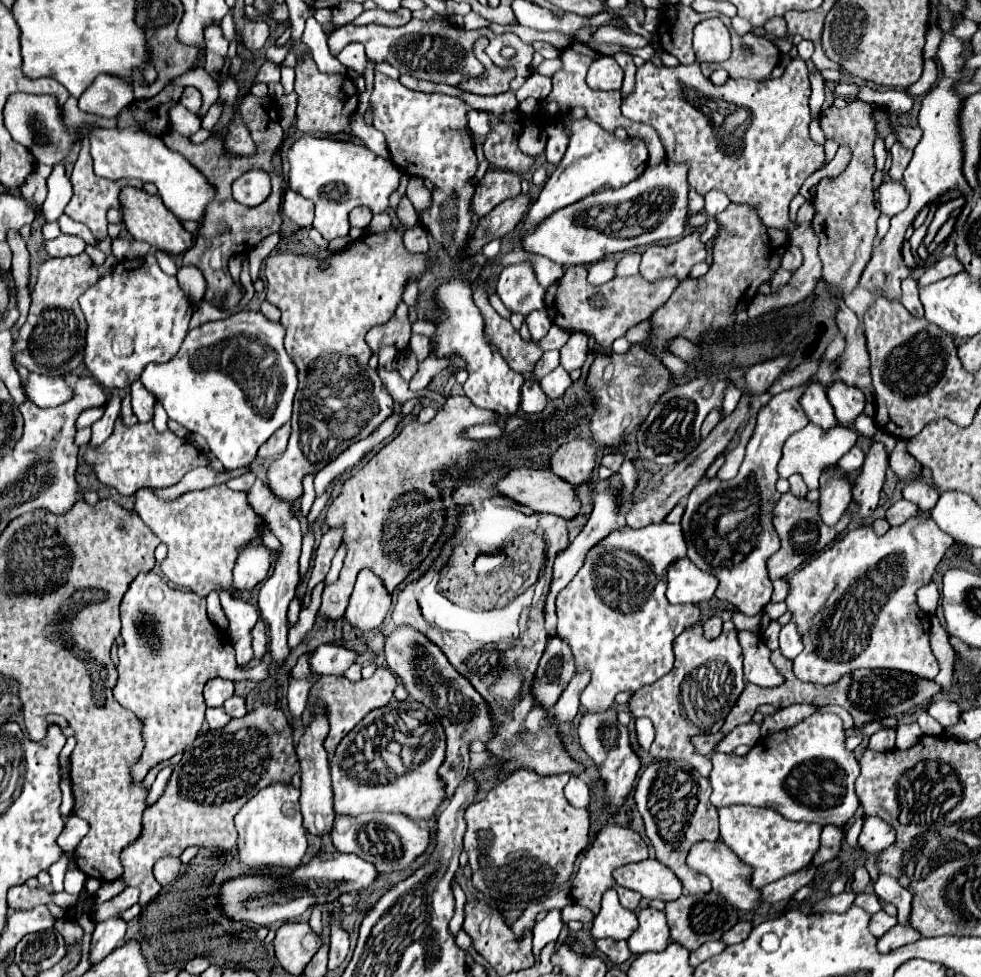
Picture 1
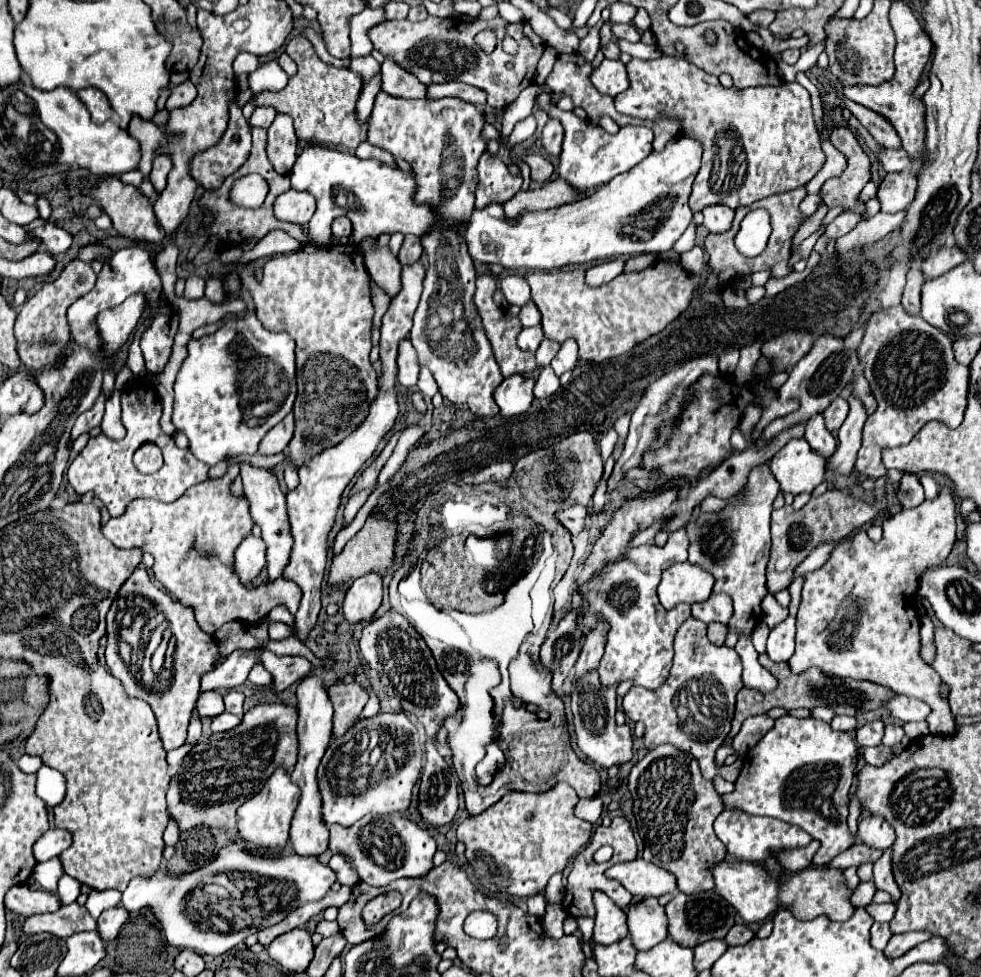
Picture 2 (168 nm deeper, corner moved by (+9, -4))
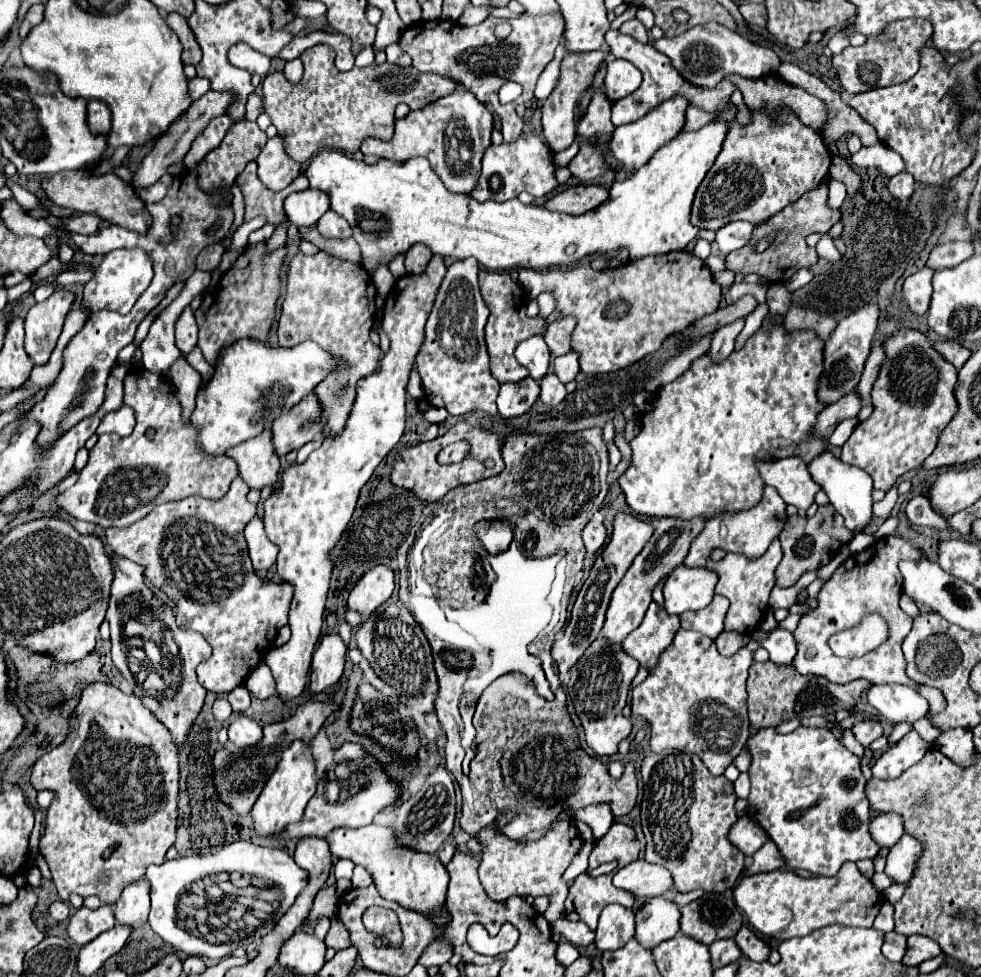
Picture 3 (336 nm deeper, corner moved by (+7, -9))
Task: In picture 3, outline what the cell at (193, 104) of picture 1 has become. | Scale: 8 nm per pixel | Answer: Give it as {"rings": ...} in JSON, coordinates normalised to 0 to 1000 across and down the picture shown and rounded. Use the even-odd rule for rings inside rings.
{"rings":[[[199,79],[193,83],[193,95],[197,101],[203,101],[205,97],[209,97],[211,93],[215,91],[215,85],[213,81],[207,81],[207,79]]]}

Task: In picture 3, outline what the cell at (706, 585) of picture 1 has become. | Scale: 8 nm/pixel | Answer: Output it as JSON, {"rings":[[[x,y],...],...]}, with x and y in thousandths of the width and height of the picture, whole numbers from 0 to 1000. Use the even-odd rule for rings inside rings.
{"rings":[[[690,580],[686,589],[676,597],[678,625],[682,629],[694,629],[698,625],[710,625],[723,619],[727,603],[731,599],[731,584]]]}

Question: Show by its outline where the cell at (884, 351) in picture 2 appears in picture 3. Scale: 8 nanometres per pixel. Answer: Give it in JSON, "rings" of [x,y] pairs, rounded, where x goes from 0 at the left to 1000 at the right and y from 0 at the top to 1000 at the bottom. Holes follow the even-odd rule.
{"rings":[[[918,337],[902,349],[902,361],[902,372],[888,398],[890,423],[872,437],[855,468],[859,474],[884,482],[890,490],[890,501],[900,503],[949,466],[959,441],[976,421],[971,408],[976,378],[951,359],[941,341]]]}

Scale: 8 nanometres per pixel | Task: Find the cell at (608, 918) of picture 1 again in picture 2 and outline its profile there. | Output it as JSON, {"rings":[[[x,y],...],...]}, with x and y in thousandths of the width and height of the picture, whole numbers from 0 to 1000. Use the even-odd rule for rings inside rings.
{"rings":[[[607,911],[604,913],[604,921],[607,921],[607,950],[604,950],[604,964],[607,966],[625,966],[633,960],[639,958],[639,938],[633,929],[627,927],[627,923],[623,923],[623,919],[613,913]]]}

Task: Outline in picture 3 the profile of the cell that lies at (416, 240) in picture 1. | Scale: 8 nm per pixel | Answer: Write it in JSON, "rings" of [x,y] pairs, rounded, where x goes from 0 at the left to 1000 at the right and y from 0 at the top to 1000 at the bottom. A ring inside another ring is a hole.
{"rings":[[[421,251],[415,259],[413,259],[413,275],[419,281],[427,281],[433,277],[435,269],[439,267],[439,255],[433,251]]]}

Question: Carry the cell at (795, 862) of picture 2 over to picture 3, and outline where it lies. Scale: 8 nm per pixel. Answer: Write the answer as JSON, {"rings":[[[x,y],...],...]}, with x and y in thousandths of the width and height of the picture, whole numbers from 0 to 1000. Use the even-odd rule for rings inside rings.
{"rings":[[[782,861],[772,871],[772,875],[768,875],[766,879],[768,879],[766,885],[761,885],[757,889],[757,896],[768,896],[768,894],[776,894],[776,892],[790,892],[790,889],[796,889],[800,885],[792,867],[788,867],[788,861]]]}

